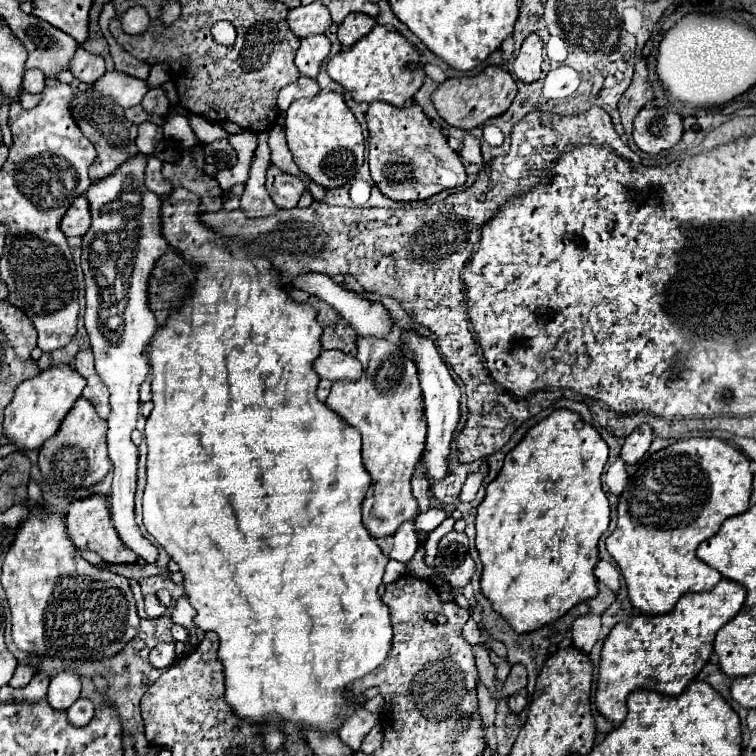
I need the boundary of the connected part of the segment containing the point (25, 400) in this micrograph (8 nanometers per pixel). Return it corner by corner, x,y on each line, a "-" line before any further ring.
68,365
48,367
46,371
40,371
36,377
20,383
12,403
4,411
4,435
20,451
40,449
48,439
52,439
58,433
64,417
70,413
70,409
82,395
84,385
84,377
80,377

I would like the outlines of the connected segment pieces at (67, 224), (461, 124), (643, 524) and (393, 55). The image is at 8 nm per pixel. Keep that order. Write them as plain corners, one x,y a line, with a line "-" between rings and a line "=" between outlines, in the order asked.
80,195
78,201
72,203
70,209
64,213
60,227
62,227
66,237
70,237
70,235
84,235
90,229
90,221
92,221
92,217
90,217
90,203
88,203
88,199
84,195
=
486,67
484,73
478,73
474,77
446,79
436,89
436,93
432,95
432,101
434,101
434,107
436,107
438,115
448,125
452,125
456,129
462,129
462,131
470,131
474,127
484,125
488,119
506,113
510,103
514,101
516,93
518,93
516,81
508,71
504,71
502,67
=
690,437
646,457
636,473
628,479
618,501
618,527
606,537
606,549
620,567
628,587
628,597
634,607
646,615
660,615
672,611
676,601
690,591
710,591
722,575
698,559
696,547
712,537
720,525
750,507
752,471
750,459
716,437
=
376,25
350,49
340,51
328,61
328,75
350,91
358,103
384,101
394,107
404,107
404,103
412,99
424,83
424,63
420,61
420,53
404,35
386,29
384,25

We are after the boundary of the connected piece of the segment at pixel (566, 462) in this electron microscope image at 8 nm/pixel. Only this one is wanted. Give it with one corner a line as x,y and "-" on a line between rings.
556,409
534,425
506,455
502,471
486,487
486,497
478,505
476,515
476,549
484,565
480,587
516,633
540,629
598,593
598,581
594,577
598,539
610,523
608,497
600,479
606,459
608,445
602,435
590,423
582,421
578,413

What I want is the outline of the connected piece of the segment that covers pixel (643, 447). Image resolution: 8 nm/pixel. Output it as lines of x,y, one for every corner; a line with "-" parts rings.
642,423
638,429
634,429
634,431
626,437
626,441
624,441
622,449
620,449
620,459
622,459
624,463
630,463
630,465
638,463
638,461
644,457
644,453
648,451
652,439
654,439
652,427
650,427
648,423

